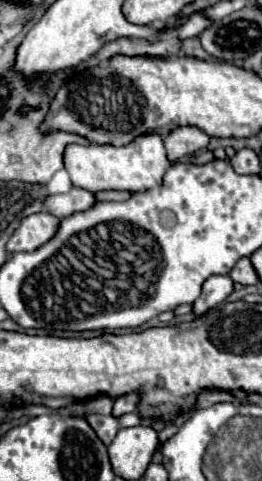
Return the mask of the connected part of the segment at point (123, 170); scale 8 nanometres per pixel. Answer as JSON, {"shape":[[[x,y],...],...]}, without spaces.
{"shape":[[[143,134],[137,136],[127,146],[109,146],[109,144],[69,144],[65,148],[65,170],[71,176],[73,186],[89,190],[89,192],[101,192],[101,190],[129,190],[129,192],[141,192],[149,188],[157,188],[163,182],[165,170],[171,166],[171,162],[165,156],[163,140],[159,134]]]}

